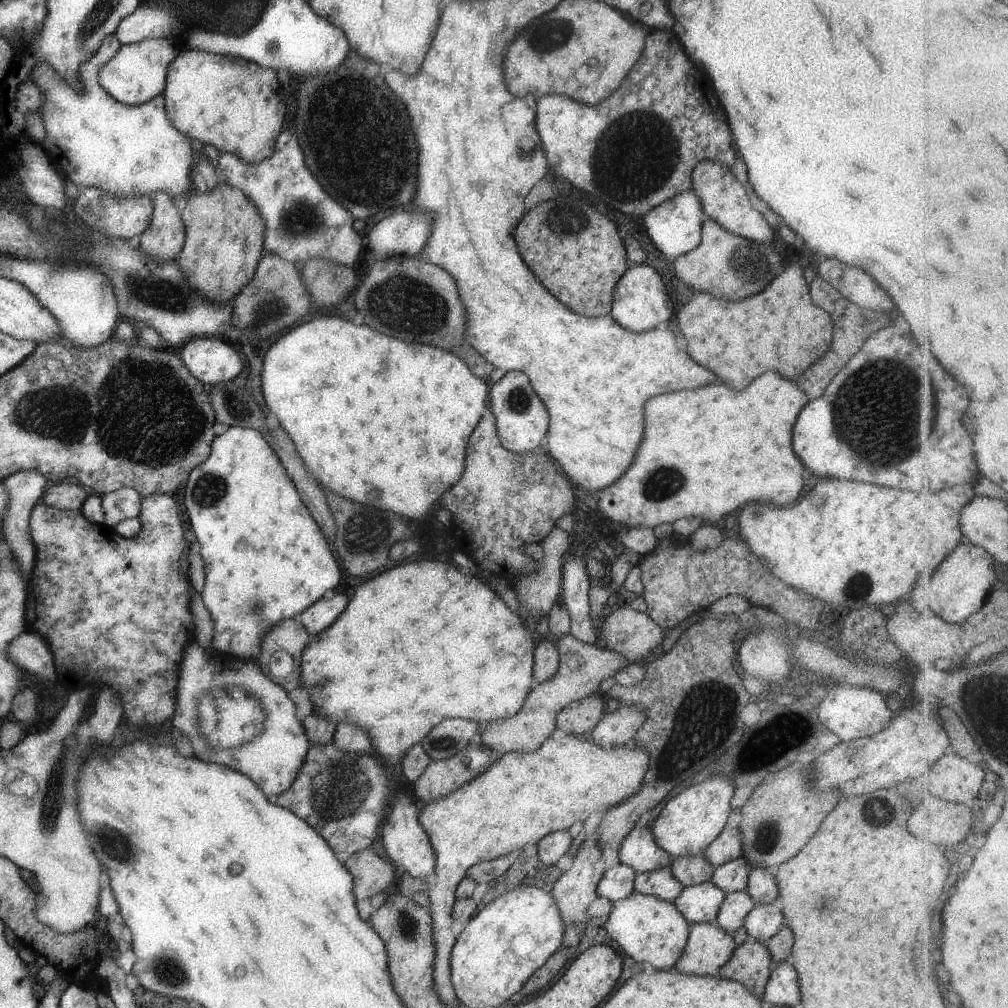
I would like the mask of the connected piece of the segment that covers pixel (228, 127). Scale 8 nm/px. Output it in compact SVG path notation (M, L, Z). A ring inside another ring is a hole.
M178 52L168 65L161 96L167 118L180 135L209 144L219 153L238 156L247 164L257 164L271 156L274 140L283 126L285 104L275 72L225 54Z

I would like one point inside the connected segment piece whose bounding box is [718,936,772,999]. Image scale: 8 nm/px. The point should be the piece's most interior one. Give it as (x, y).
(750, 963)

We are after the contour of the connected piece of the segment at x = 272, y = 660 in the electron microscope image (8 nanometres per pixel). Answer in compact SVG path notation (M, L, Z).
M299 619L280 620L262 636L255 662L267 678L288 693L300 684L300 652L309 639Z

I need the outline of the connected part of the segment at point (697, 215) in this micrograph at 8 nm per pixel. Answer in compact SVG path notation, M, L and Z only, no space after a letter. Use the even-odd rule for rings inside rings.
M689 189L648 210L643 215L642 223L654 246L667 258L673 259L684 255L699 244L700 224L703 219L699 197Z

